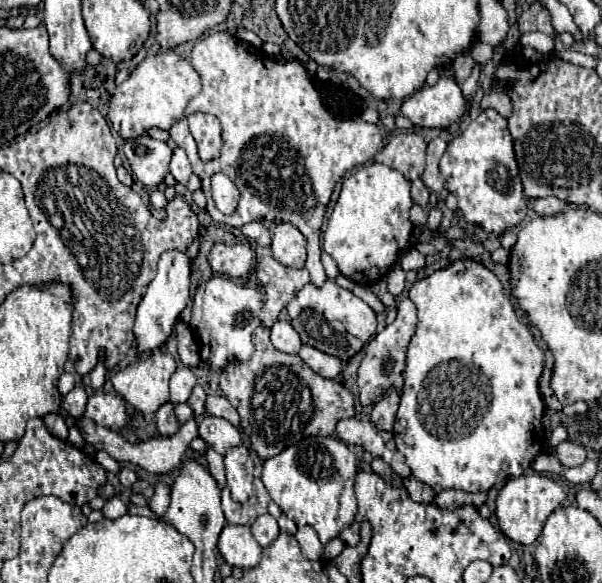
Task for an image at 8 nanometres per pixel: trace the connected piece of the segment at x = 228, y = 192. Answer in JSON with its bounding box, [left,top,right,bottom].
[211,173,239,215]

